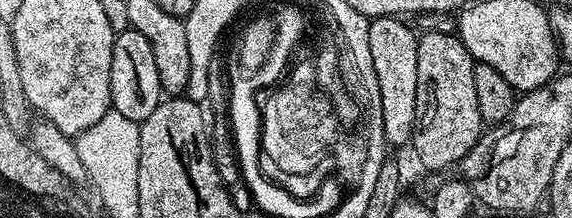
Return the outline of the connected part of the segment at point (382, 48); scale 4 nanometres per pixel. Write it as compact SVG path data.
M375 16L370 19L367 30L367 46L371 50L371 66L375 70L375 78L379 82L379 102L383 110L383 134L386 145L408 145L413 139L413 129L417 127L415 118L415 94L419 82L419 54L417 53L418 33L413 33L405 25L404 19L395 16Z

